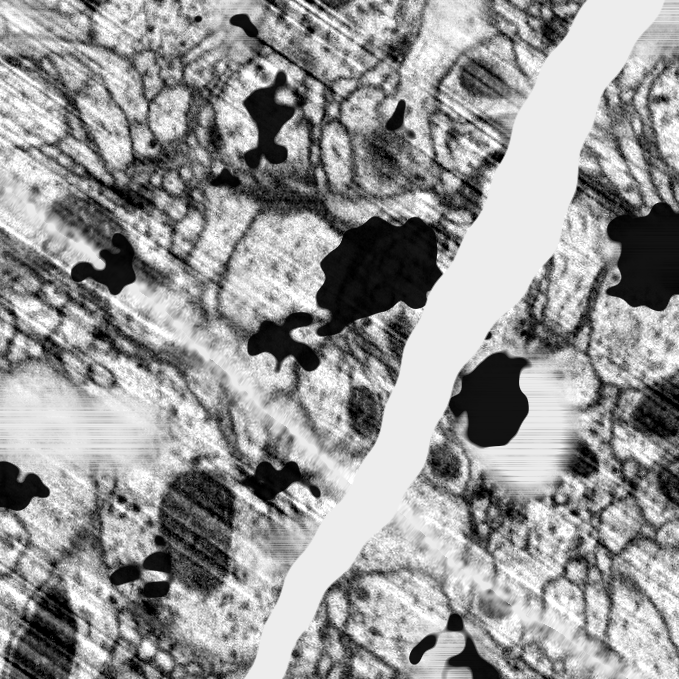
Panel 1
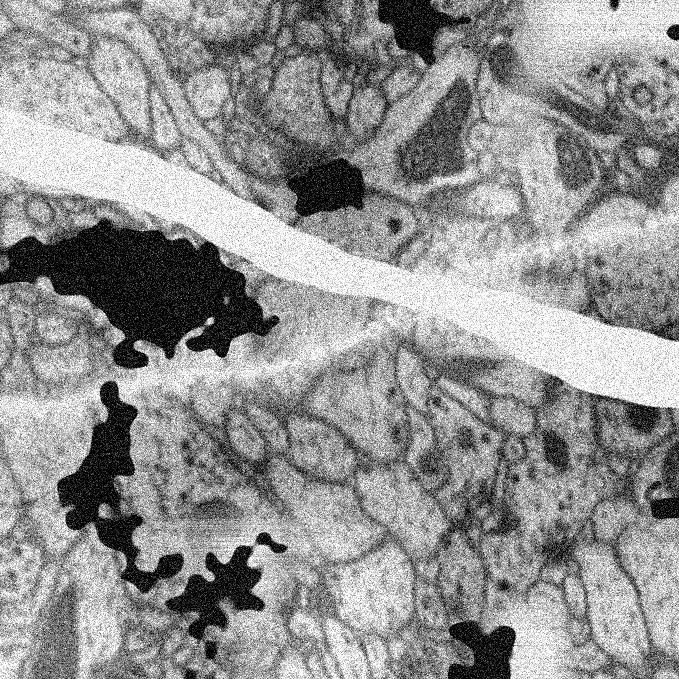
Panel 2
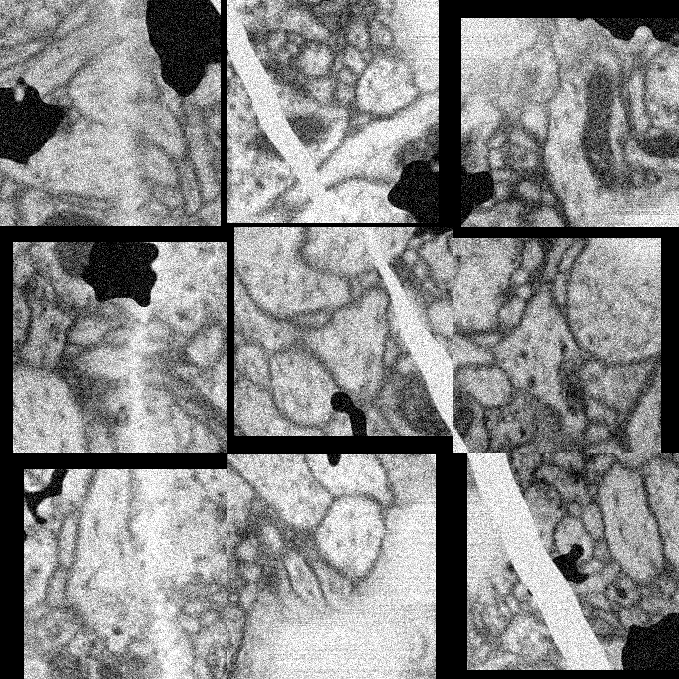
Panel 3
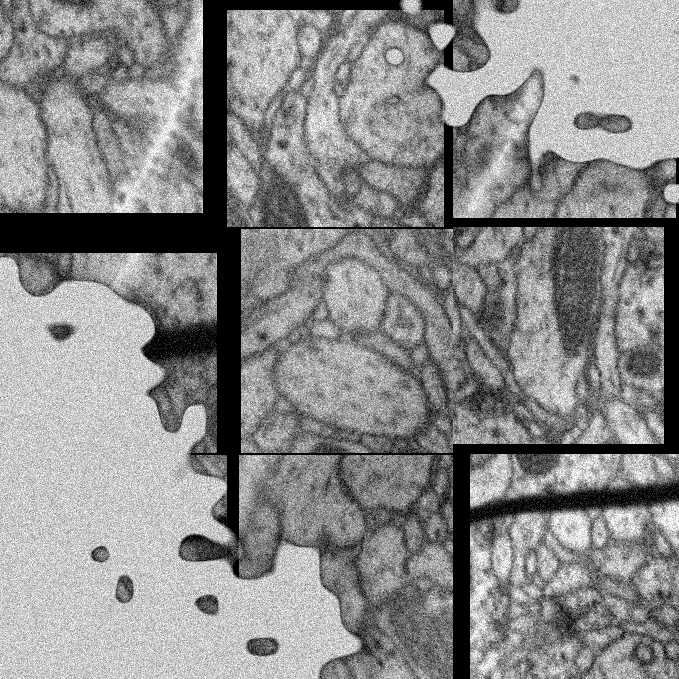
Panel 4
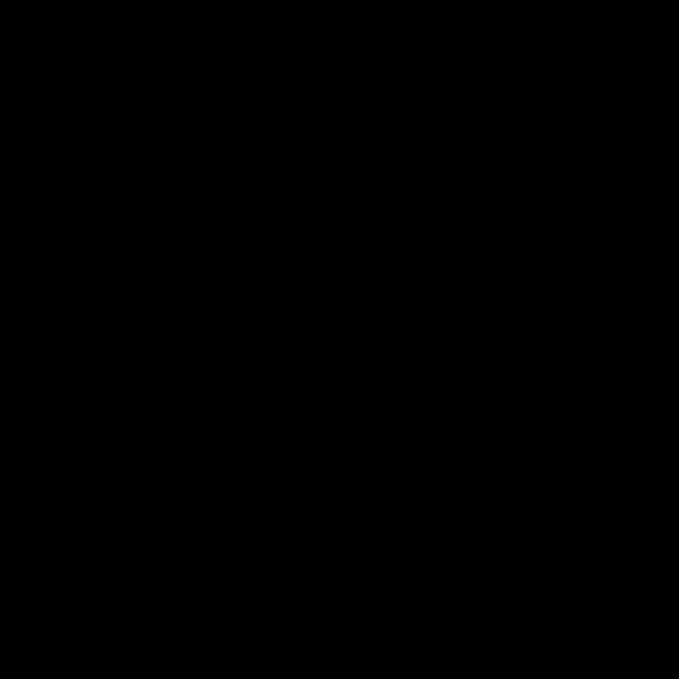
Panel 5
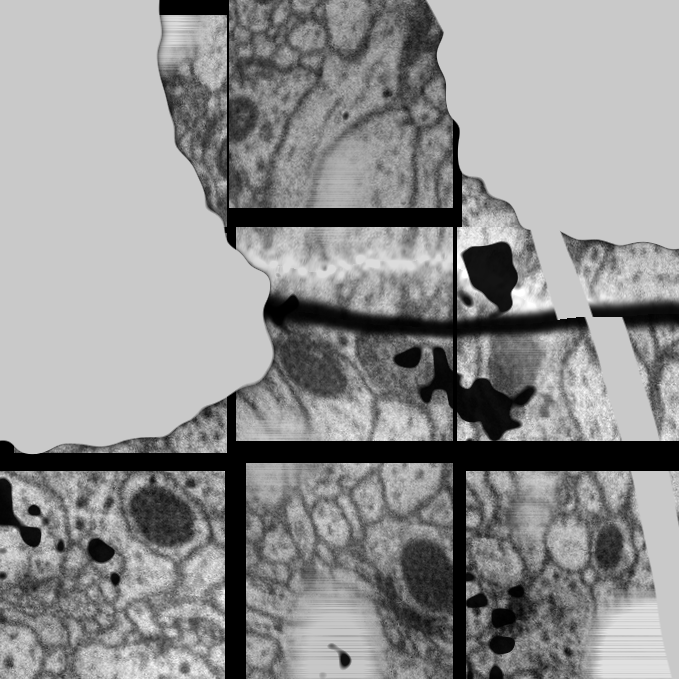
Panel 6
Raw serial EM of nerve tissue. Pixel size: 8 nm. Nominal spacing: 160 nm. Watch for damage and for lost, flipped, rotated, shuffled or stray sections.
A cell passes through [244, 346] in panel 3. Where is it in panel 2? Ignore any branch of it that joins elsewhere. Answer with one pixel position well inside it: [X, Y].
[270, 422]

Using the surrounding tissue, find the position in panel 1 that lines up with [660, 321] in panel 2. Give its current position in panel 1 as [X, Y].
[662, 375]

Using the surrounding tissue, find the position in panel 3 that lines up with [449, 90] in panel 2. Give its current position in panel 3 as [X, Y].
[478, 110]

